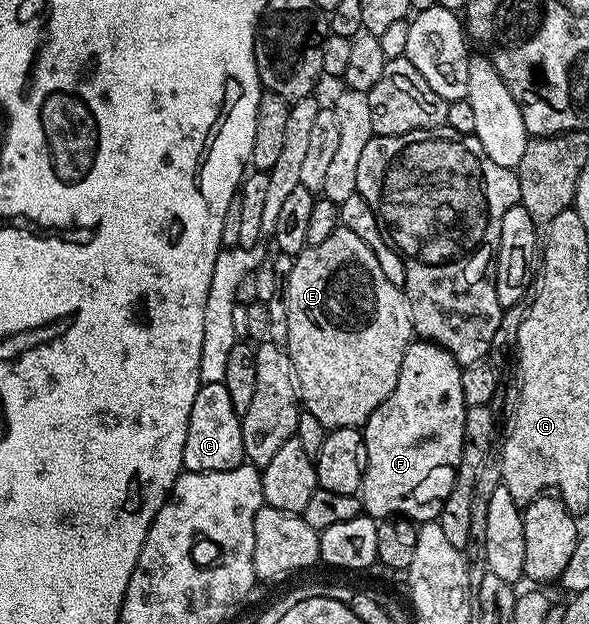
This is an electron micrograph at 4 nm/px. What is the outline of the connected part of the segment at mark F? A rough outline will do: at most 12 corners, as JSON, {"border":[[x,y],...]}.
{"border":[[417,339],[363,426],[374,519],[440,518],[465,442],[462,366]]}

